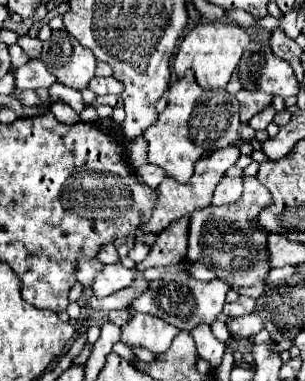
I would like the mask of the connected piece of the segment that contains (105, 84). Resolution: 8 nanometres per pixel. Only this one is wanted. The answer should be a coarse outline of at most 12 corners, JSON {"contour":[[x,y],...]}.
{"contour":[[94,77],[88,89],[96,95],[120,95],[122,83],[114,77]]}

